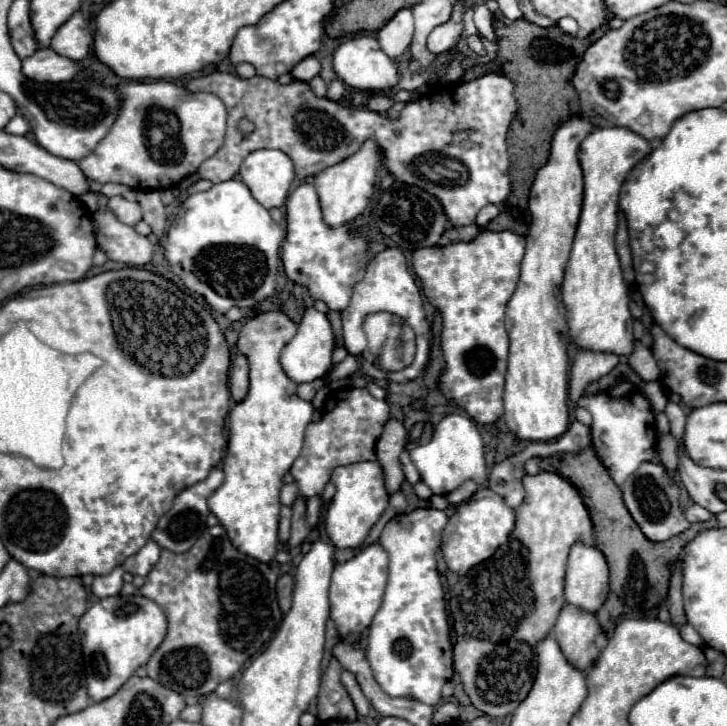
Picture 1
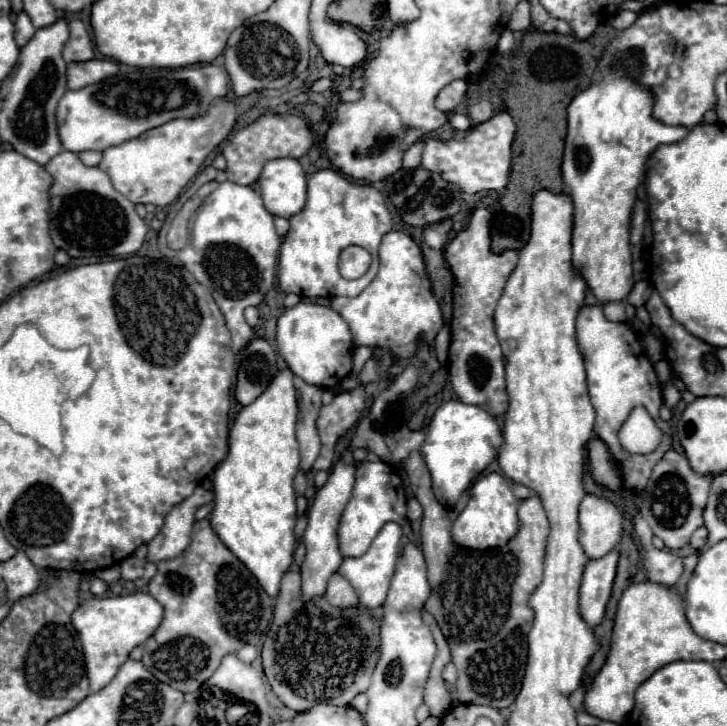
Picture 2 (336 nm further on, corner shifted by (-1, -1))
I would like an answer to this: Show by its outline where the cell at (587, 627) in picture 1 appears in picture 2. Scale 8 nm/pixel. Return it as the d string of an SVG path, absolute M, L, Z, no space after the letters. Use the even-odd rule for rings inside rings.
M610 552L604 558L590 560L584 568L584 578L580 586L580 616L590 628L596 628L606 610L606 602L612 592L612 582L616 574L618 552Z

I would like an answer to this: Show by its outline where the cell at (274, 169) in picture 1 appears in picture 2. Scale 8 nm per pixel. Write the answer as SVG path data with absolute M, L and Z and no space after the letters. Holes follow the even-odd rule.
M296 158L270 160L260 174L258 188L270 214L290 218L306 202L306 174Z

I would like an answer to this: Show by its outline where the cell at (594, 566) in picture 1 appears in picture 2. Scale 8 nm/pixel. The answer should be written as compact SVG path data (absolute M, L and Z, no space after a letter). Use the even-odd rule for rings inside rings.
M584 496L580 504L580 544L588 560L598 560L612 552L622 536L620 510L602 498Z

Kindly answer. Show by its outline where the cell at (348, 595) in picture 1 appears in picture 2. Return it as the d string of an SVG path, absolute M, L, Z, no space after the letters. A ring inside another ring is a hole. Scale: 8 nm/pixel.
M388 522L378 536L374 538L372 546L368 548L368 552L364 556L358 558L344 558L342 566L340 566L340 576L344 576L352 588L356 590L356 596L360 598L360 604L366 608L378 608L384 604L386 594L388 594L388 586L390 586L390 578L394 574L394 566L396 566L396 558L400 552L400 538L402 538L402 528L396 522Z

